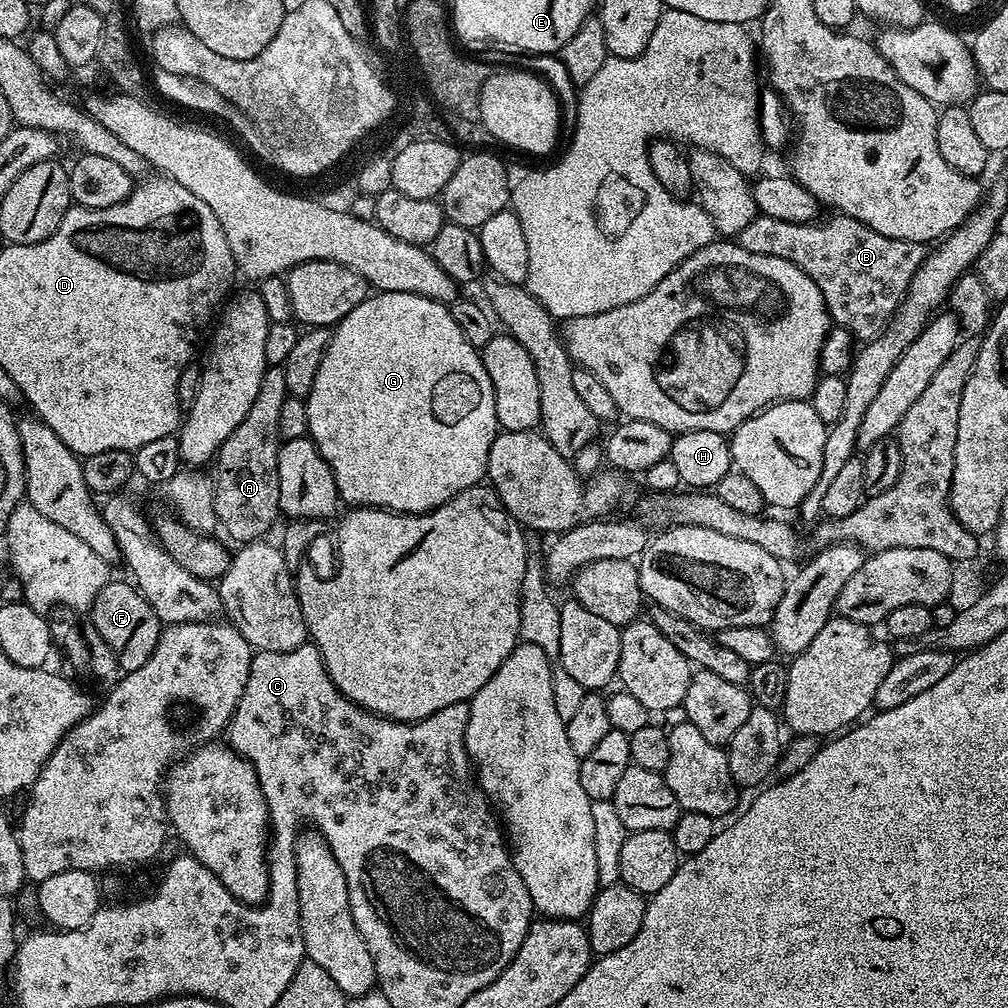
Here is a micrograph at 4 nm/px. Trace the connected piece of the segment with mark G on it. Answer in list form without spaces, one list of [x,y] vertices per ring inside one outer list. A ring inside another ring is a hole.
[[[381,292],[370,294],[358,306],[354,306],[354,310],[350,310],[350,314],[346,314],[346,318],[342,318],[339,324],[331,329],[330,339],[328,341],[328,349],[322,358],[322,366],[318,366],[318,374],[314,378],[314,386],[308,392],[306,397],[308,405],[308,436],[316,444],[316,449],[322,454],[322,458],[326,458],[326,466],[330,466],[330,470],[334,474],[334,482],[340,491],[340,499],[348,506],[363,506],[365,508],[387,508],[390,512],[429,512],[438,506],[442,506],[447,500],[454,499],[459,492],[467,488],[477,487],[485,479],[488,471],[488,459],[490,458],[490,446],[494,442],[494,438],[498,434],[498,425],[496,422],[496,411],[494,410],[494,390],[490,378],[486,374],[486,366],[480,358],[480,353],[474,346],[470,346],[470,342],[466,342],[466,338],[462,335],[462,330],[458,330],[458,322],[454,322],[452,310],[449,305],[440,304],[436,300],[431,300],[425,296],[418,294],[406,294],[405,292]]]

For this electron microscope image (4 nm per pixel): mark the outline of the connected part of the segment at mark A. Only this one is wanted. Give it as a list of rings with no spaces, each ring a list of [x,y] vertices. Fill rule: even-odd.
[[[269,366],[264,371],[262,386],[258,386],[258,394],[254,402],[250,405],[250,410],[242,422],[226,438],[219,452],[214,457],[216,472],[214,471],[214,483],[216,485],[216,518],[219,527],[224,528],[224,532],[230,539],[236,540],[237,545],[253,544],[256,540],[263,540],[269,534],[272,523],[276,516],[281,515],[280,495],[278,494],[278,454],[280,453],[281,439],[278,430],[278,418],[282,411],[282,402],[286,402],[288,391],[286,390],[286,380],[284,369],[280,366]]]

